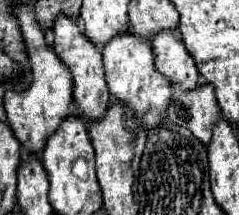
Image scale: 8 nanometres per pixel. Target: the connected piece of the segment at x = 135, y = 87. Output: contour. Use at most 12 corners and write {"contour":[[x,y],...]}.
{"contour":[[131,30],[103,46],[113,98],[147,128],[175,88],[157,72],[149,38]]}

